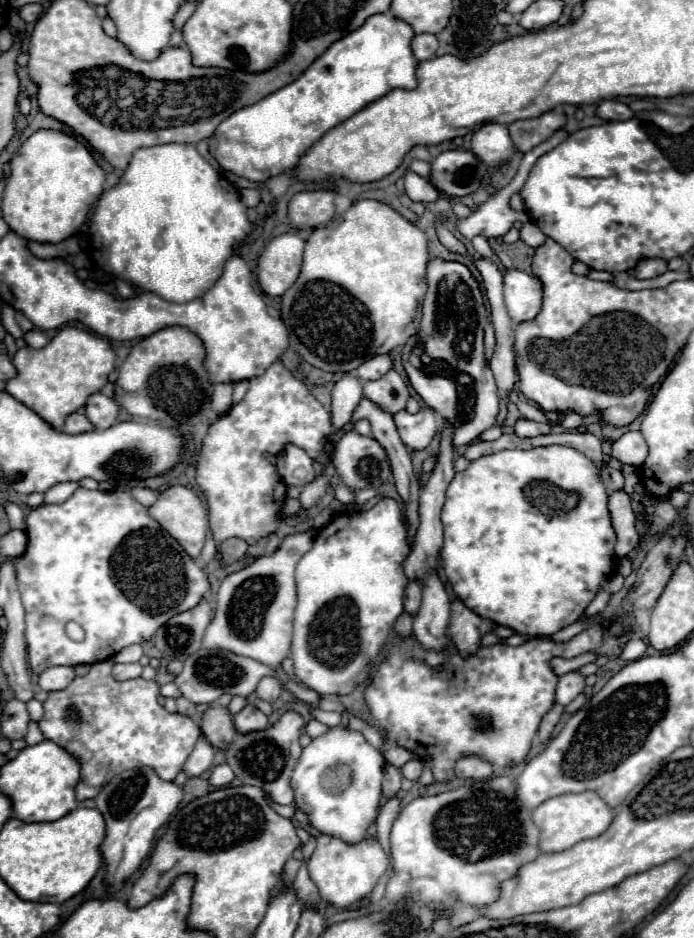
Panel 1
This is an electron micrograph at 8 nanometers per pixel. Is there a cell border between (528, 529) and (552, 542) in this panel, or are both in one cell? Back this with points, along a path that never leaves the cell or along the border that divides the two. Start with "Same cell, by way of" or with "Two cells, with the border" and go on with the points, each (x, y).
Same cell, by way of (549, 542)

